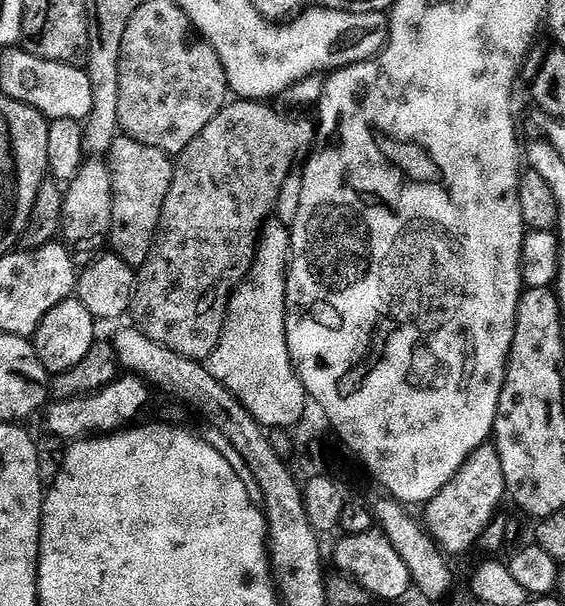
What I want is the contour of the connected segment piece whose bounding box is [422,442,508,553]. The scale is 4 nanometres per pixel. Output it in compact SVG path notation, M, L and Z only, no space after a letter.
M486 443L473 452L454 479L433 500L428 501L423 509L422 520L445 553L468 552L475 544L481 543L484 531L497 519L496 511L508 488L504 472L506 466L500 457L499 448L495 443Z

